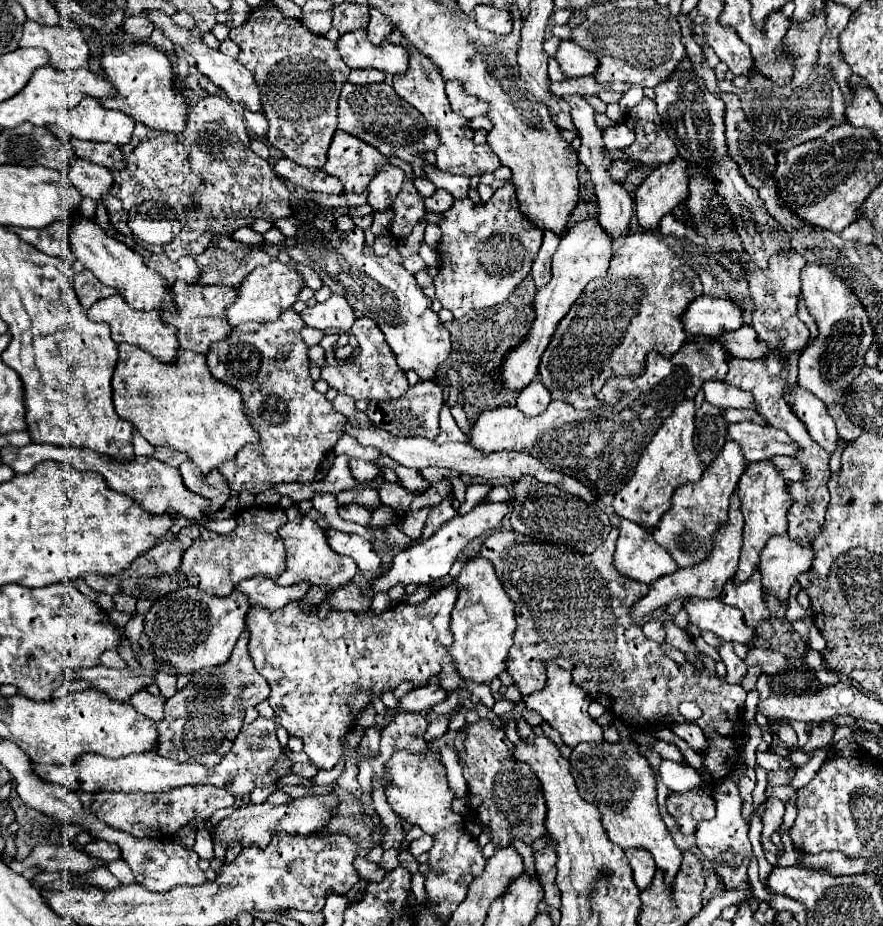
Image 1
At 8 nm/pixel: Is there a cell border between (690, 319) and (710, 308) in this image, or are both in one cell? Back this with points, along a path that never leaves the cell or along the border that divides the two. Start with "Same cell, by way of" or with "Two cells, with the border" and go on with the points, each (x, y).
Same cell, by way of (706, 307)

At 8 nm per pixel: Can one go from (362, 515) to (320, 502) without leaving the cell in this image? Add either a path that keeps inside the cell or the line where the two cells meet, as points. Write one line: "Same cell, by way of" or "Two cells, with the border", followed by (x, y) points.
Two cells, with the border (339, 506), (339, 514), (343, 520), (351, 521), (352, 523), (357, 523), (361, 526), (370, 528)

